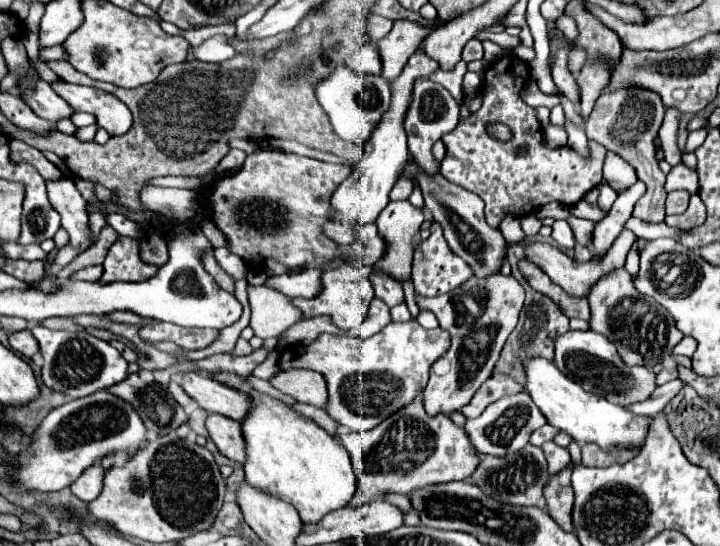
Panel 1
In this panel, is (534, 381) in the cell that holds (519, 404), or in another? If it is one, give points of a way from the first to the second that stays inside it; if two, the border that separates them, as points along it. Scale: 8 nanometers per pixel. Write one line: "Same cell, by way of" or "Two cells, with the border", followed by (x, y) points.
Two cells, with the border (525, 392), (526, 394), (530, 395), (530, 398), (533, 400), (534, 406), (537, 406), (538, 410), (541, 411), (542, 416), (546, 419), (546, 424)

